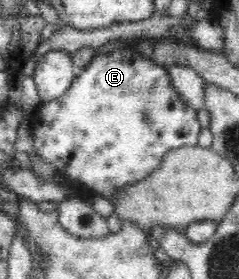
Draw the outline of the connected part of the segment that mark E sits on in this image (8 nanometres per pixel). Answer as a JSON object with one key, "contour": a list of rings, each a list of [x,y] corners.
{"contour":[[[132,47],[94,57],[74,77],[70,90],[62,98],[42,103],[29,116],[36,154],[46,163],[52,163],[60,173],[68,175],[84,198],[103,196],[114,204],[118,189],[141,181],[162,166],[162,160],[170,150],[198,145],[201,129],[197,112],[181,98],[172,82],[168,69]]]}

